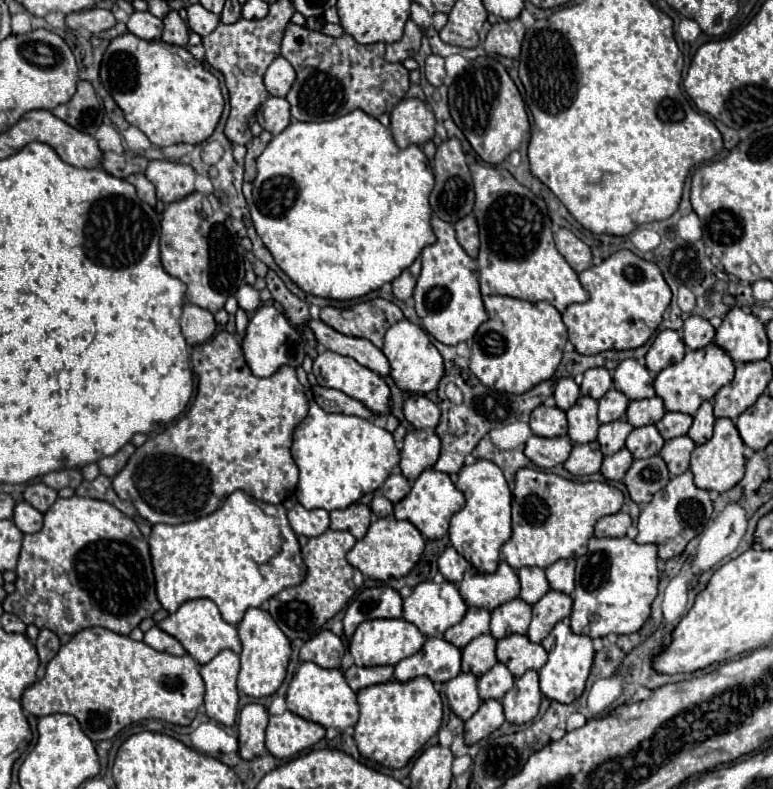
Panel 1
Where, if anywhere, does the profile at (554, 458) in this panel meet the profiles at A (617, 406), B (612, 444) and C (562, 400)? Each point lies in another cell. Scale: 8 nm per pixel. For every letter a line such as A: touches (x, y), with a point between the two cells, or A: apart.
A: apart
B: apart
C: apart

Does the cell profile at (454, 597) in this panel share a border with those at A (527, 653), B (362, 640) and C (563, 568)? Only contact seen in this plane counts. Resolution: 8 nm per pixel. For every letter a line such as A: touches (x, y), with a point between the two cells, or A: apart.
A: apart
B: touches (415, 626)
C: apart

